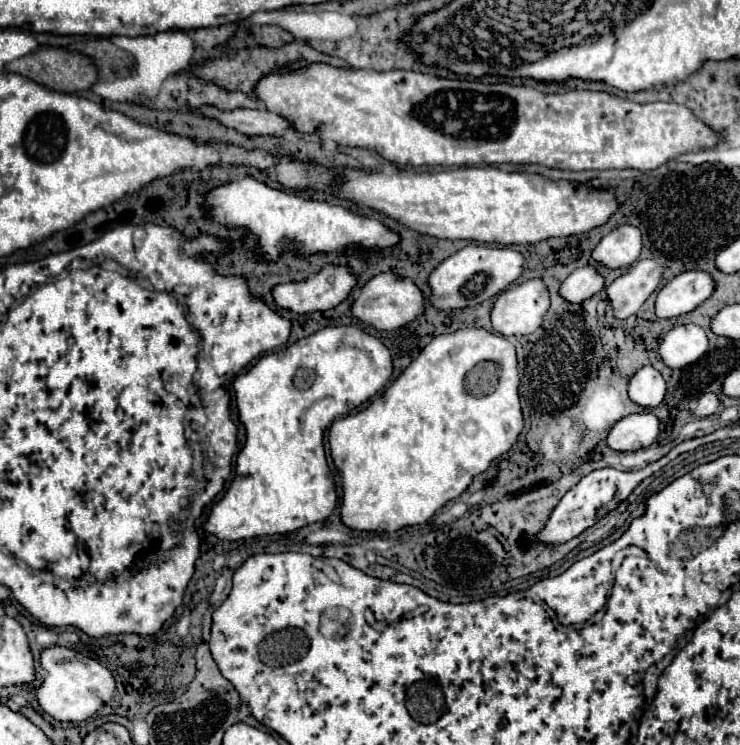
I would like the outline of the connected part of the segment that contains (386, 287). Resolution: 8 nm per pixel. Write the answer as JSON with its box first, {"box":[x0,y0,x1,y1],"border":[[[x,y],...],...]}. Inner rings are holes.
{"box":[352,272,424,330],"border":[[[384,272],[374,276],[360,292],[360,296],[354,300],[352,312],[356,318],[360,318],[366,324],[372,324],[378,330],[396,330],[406,326],[408,322],[416,320],[424,314],[424,294],[410,278],[396,276],[392,272]]]}

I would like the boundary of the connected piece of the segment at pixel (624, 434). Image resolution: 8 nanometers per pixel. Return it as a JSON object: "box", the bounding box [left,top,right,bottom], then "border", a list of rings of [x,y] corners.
{"box":[608,412,660,452],"border":[[[652,412],[630,414],[622,418],[608,434],[608,446],[620,452],[648,448],[660,434],[660,420]]]}

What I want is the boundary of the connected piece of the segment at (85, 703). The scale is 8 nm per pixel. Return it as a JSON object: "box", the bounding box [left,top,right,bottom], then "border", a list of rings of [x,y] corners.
{"box":[36,646,116,722],"border":[[[54,646],[42,652],[40,658],[42,668],[46,670],[46,678],[38,688],[36,696],[46,714],[50,714],[58,722],[84,722],[96,714],[96,710],[108,704],[116,692],[116,680],[108,668],[100,662],[82,656],[80,652]]]}

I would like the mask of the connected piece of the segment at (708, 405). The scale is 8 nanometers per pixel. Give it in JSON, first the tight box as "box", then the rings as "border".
{"box":[694,394,720,416],"border":[[[704,394],[700,400],[698,400],[698,406],[696,406],[696,410],[694,410],[694,414],[696,416],[712,416],[712,414],[716,414],[718,410],[720,410],[720,400],[718,400],[718,396],[716,394]]]}

